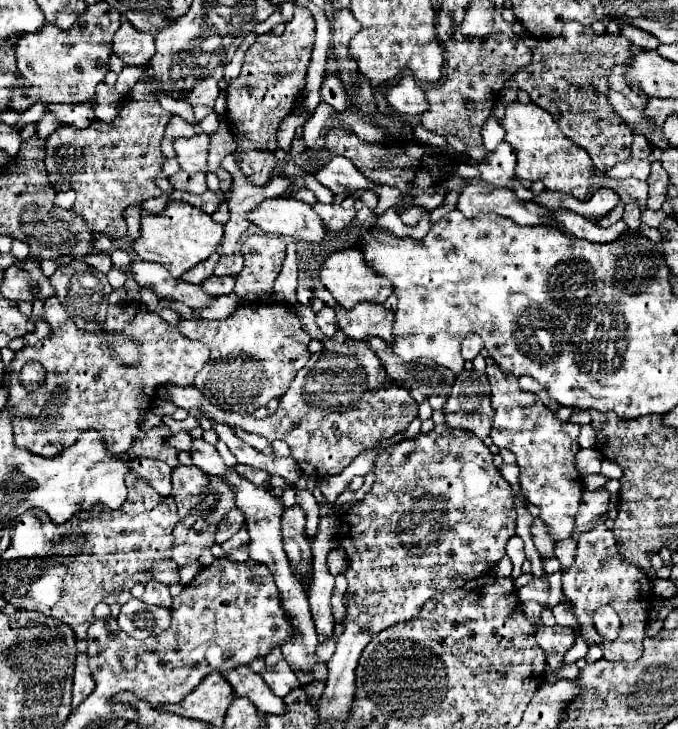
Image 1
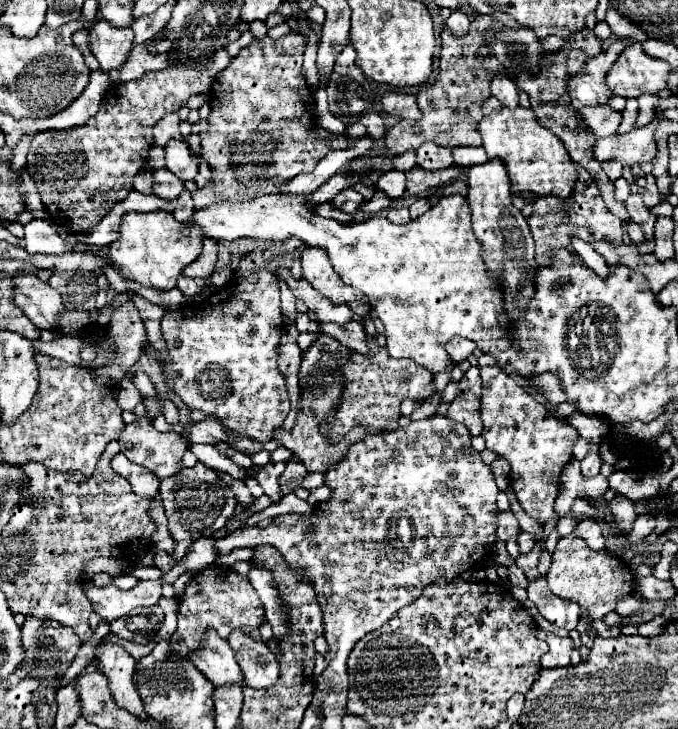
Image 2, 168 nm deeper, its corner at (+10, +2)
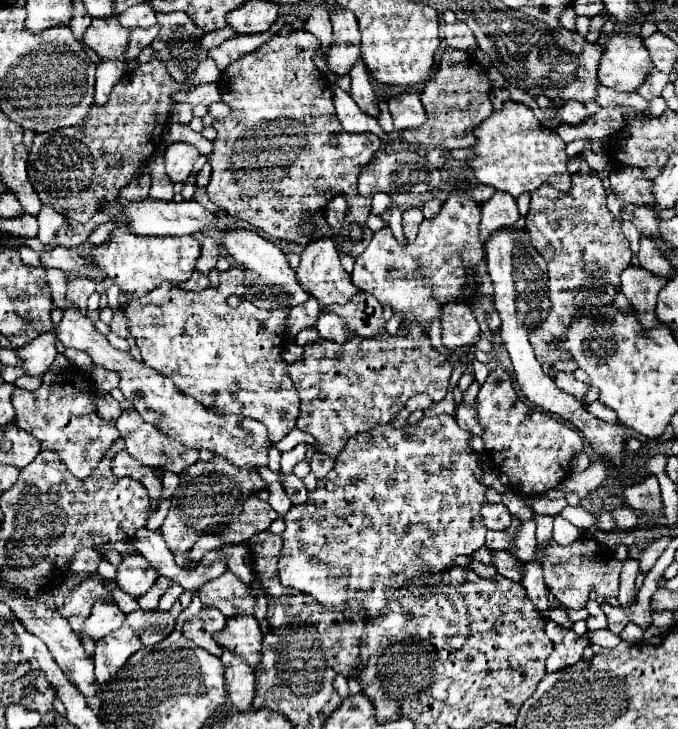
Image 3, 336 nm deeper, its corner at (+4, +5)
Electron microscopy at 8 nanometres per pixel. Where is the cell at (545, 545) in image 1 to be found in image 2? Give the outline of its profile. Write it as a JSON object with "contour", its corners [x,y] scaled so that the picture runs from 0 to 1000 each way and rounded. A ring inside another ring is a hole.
{"contour":[[[752,698],[737,702],[732,719],[733,738],[740,742],[749,742],[752,737],[758,737],[764,731],[767,731],[767,720],[758,704]]]}

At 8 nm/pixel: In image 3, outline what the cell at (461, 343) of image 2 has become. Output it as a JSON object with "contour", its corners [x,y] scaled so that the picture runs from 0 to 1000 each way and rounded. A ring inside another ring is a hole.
{"contour":[[[661,414],[652,420],[652,469],[673,480],[708,464],[708,450],[687,414]]]}

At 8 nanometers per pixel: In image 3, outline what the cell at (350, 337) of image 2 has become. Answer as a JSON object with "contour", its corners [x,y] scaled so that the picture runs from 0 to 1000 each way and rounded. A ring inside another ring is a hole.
{"contour":[[[472,428],[463,450],[469,453],[475,466],[487,466],[487,469],[507,469],[510,458],[516,458],[513,447],[507,444],[507,439],[493,431],[493,428]]]}

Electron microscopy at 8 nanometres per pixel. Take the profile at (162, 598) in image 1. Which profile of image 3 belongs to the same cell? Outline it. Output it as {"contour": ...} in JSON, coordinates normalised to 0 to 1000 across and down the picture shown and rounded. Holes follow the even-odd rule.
{"contour":[[[145,826],[139,831],[136,845],[124,853],[121,867],[115,867],[115,875],[133,875],[133,878],[147,878],[153,875],[153,870],[171,864],[171,859],[177,859],[177,853],[183,850],[180,837],[165,829],[165,826]]]}

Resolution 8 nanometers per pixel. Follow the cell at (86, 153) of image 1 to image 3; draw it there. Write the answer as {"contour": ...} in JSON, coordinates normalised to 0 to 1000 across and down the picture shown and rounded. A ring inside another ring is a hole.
{"contour":[[[224,80],[221,85],[204,91],[201,102],[183,104],[165,121],[159,140],[153,145],[136,145],[124,173],[53,184],[41,211],[41,241],[62,280],[77,280],[91,296],[103,302],[127,305],[130,299],[136,299],[136,277],[142,277],[142,272],[174,272],[177,261],[192,252],[201,233],[224,214],[230,198],[248,176],[251,148],[260,143],[251,134],[251,129],[260,123],[271,123],[271,118],[251,107],[251,102],[233,80]]]}

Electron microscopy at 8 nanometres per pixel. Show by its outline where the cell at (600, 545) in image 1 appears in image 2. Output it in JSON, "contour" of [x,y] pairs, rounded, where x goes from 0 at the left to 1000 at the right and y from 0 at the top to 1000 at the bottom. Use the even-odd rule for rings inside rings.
{"contour":[[[835,734],[823,739],[823,748],[814,759],[814,775],[811,783],[805,786],[808,805],[817,816],[850,824],[858,835],[861,844],[879,849],[879,860],[885,860],[888,874],[912,874],[914,860],[912,857],[894,857],[891,844],[909,835],[909,827],[920,822],[923,816],[932,816],[938,808],[938,794],[932,781],[917,770],[900,761],[894,753],[876,756],[867,750],[864,739],[850,737],[850,734]],[[885,855],[885,857],[882,857]]]}

